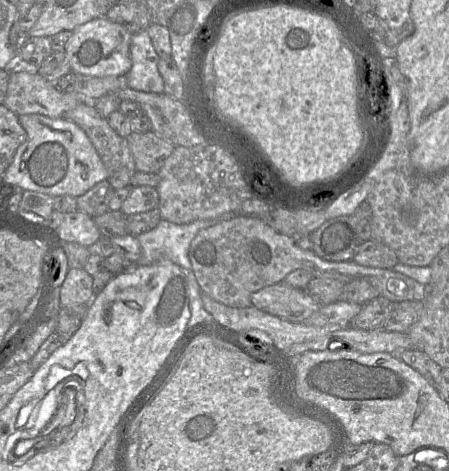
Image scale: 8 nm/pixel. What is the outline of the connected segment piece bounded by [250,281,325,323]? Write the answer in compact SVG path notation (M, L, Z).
M284 281L260 289L253 293L250 299L252 306L259 310L292 323L303 323L316 312L320 306L325 306L316 302L305 289L294 288Z

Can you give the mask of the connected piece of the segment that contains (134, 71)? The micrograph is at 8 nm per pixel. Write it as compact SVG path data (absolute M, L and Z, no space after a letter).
M147 30L132 34L130 56L132 67L126 74L127 86L146 93L164 93L164 82L158 70L160 58Z

